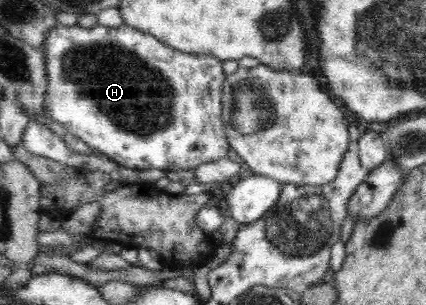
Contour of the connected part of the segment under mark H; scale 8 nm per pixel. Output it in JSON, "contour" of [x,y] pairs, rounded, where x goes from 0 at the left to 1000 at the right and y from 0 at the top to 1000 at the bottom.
{"contour":[[[237,82],[218,92],[134,85],[108,111],[101,170],[108,193],[108,262],[113,275],[108,279],[103,361],[110,380],[148,407],[162,436],[192,456],[218,489],[256,511],[282,544],[326,561],[350,551],[378,554],[387,564],[425,554],[462,561],[462,548],[472,538],[535,515],[533,498],[540,492],[540,475],[526,433],[526,403],[521,403],[521,285],[531,246],[523,236],[523,203],[516,193],[495,180],[415,167],[415,161],[378,141],[350,108],[293,82],[275,92]]]}

